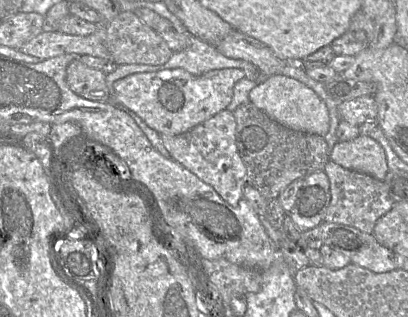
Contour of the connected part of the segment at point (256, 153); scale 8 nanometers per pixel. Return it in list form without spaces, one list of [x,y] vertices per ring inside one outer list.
[[[250,103],[240,104],[233,112],[236,121],[235,143],[246,168],[246,184],[271,200],[294,180],[323,171],[330,160],[324,136],[299,132],[275,122]]]

